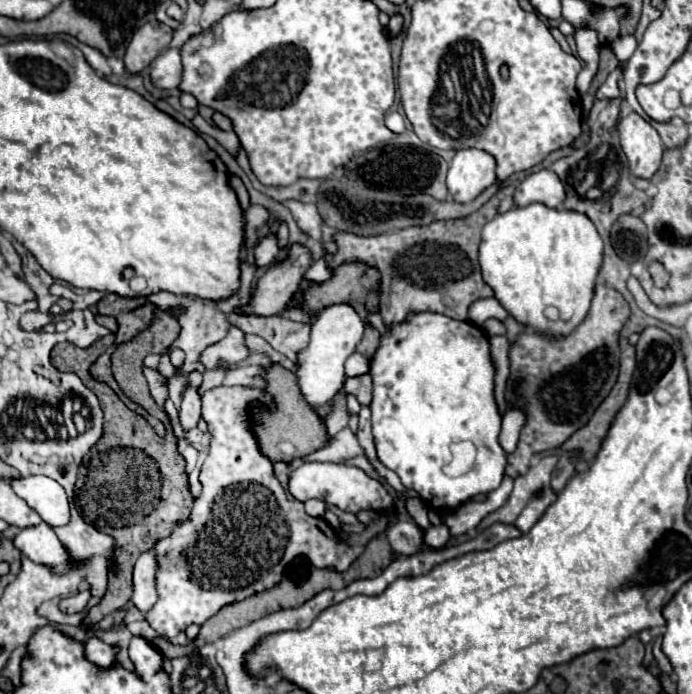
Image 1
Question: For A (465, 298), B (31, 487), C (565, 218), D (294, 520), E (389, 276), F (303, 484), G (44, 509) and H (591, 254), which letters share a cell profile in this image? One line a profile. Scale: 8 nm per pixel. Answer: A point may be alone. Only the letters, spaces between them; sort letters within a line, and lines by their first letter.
A E
B G
C H
D
F

